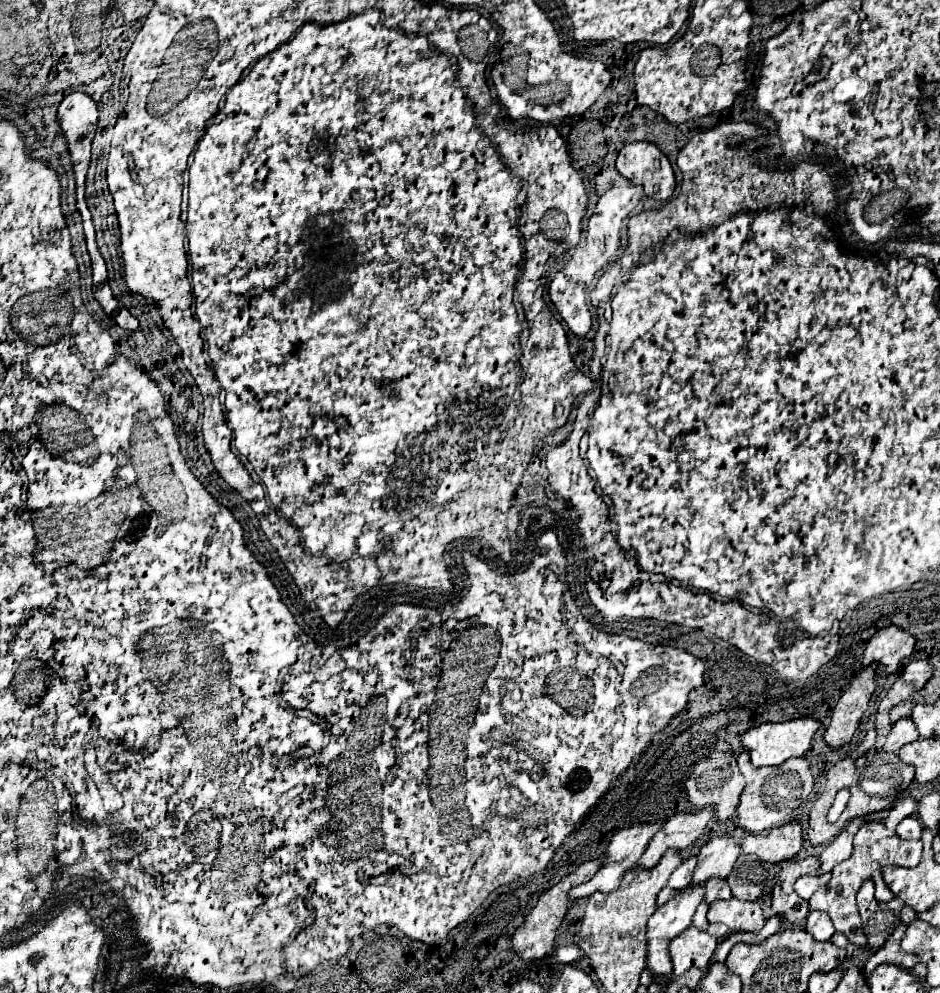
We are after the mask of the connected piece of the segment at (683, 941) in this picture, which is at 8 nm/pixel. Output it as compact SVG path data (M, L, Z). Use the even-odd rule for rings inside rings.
M697 926L685 928L669 942L669 956L673 962L673 976L681 976L689 968L707 970L709 960L717 948L717 936L711 936Z

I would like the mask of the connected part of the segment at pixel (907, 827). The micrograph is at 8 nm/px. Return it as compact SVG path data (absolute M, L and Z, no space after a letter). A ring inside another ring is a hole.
M907 816L899 824L899 834L903 838L921 838L921 832L923 832L923 826L921 826L921 822L915 816Z

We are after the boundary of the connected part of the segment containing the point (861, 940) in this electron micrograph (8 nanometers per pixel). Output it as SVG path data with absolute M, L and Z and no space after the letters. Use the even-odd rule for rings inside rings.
M867 822L855 834L855 844L853 844L851 858L843 860L841 864L837 864L831 870L833 876L831 876L829 884L825 888L819 888L809 898L809 908L827 912L831 916L837 932L843 932L853 944L863 944L865 946L867 940L865 940L865 934L863 934L863 926L861 926L861 918L859 918L859 910L857 910L857 902L855 902L855 894L859 892L863 880L867 880L873 870L879 870L885 864L911 866L911 868L917 866L919 860L921 860L921 850L923 850L921 840L903 840L903 838L897 836L895 830L885 828L883 822Z

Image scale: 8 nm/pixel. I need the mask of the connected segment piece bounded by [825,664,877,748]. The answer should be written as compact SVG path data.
M877 664L867 666L849 686L849 690L839 698L829 728L825 730L825 742L833 748L845 746L851 742L859 722L869 706L869 700L875 692Z

